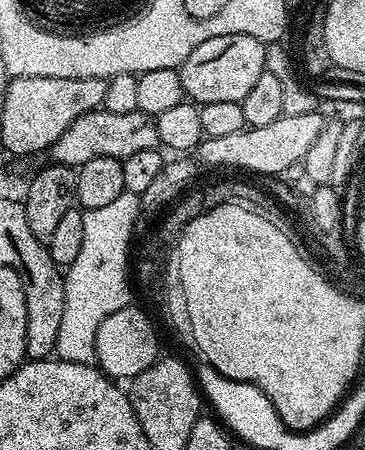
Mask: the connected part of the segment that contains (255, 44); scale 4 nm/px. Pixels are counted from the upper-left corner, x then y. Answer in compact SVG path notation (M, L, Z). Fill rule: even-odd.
M218 35L198 43L194 51L178 66L185 98L205 105L206 103L234 103L243 101L250 87L258 83L258 75L266 72L265 42L250 35Z

